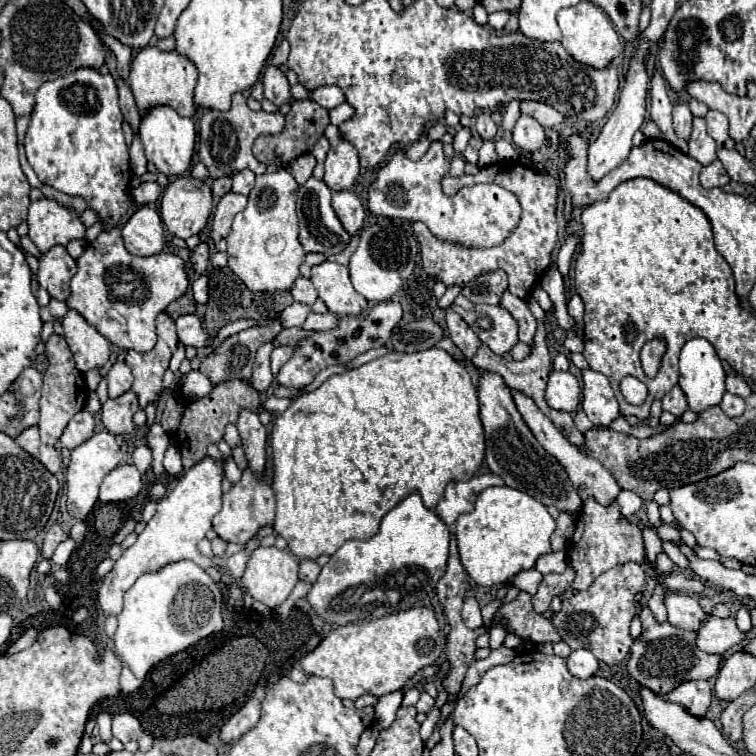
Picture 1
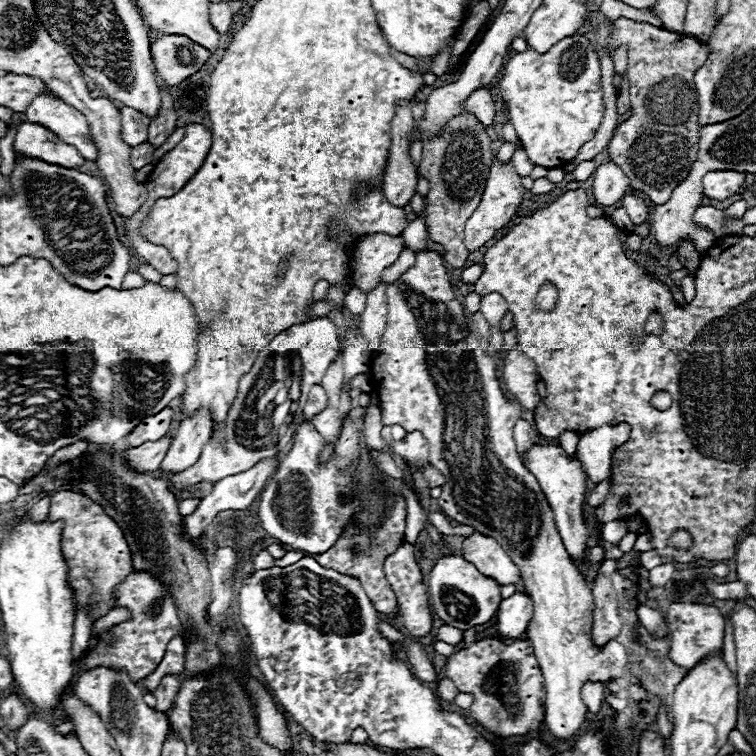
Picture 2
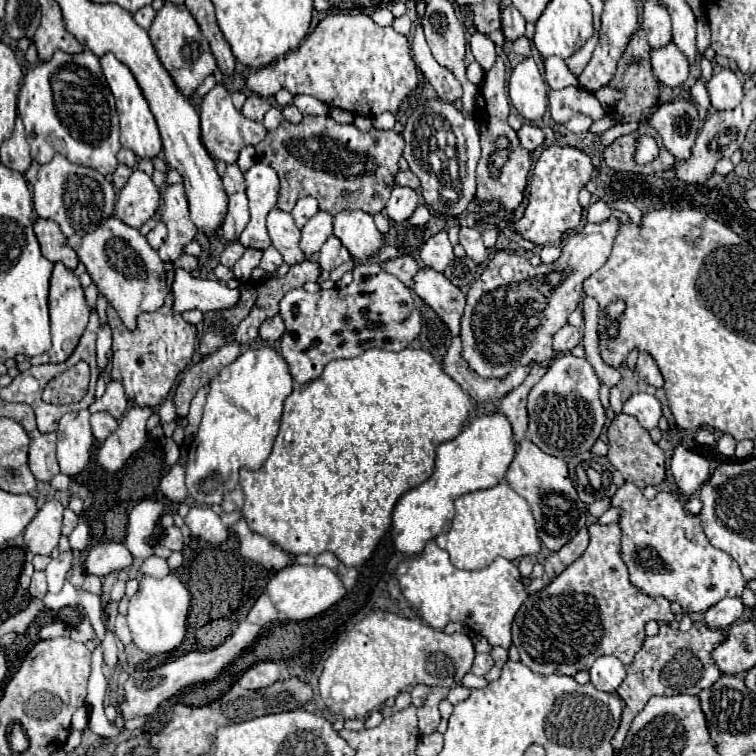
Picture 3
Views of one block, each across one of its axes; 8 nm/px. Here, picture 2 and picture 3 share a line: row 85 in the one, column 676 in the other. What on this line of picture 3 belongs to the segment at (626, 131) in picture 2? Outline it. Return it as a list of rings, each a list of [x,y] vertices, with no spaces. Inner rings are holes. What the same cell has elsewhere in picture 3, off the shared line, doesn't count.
[[[694,622],[688,632],[672,630],[668,624],[660,626],[660,632],[652,638],[646,638],[640,652],[634,656],[634,662],[626,666],[628,676],[616,690],[620,698],[624,700],[624,710],[622,710],[622,720],[618,726],[618,732],[614,734],[614,754],[618,754],[628,728],[636,714],[646,706],[646,702],[652,696],[674,696],[674,694],[698,694],[702,688],[712,686],[722,674],[714,666],[710,652],[712,648],[724,640],[724,634],[720,630],[714,630],[706,626],[706,622]]]

